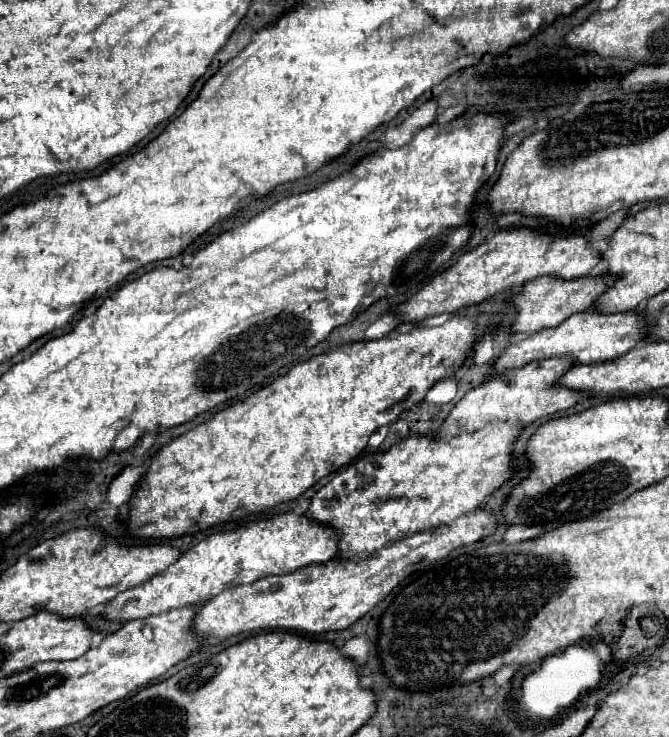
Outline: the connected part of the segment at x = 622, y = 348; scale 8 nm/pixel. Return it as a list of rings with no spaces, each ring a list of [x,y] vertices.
[[[596,310],[578,312],[576,316],[566,318],[556,328],[546,328],[536,332],[534,336],[528,336],[520,342],[512,342],[502,356],[498,356],[492,364],[494,374],[502,374],[510,368],[520,368],[534,360],[546,360],[546,358],[562,358],[570,356],[574,360],[574,366],[582,364],[600,364],[614,360],[634,348],[634,344],[642,342],[646,334],[646,324],[636,318],[636,314],[598,314]]]

